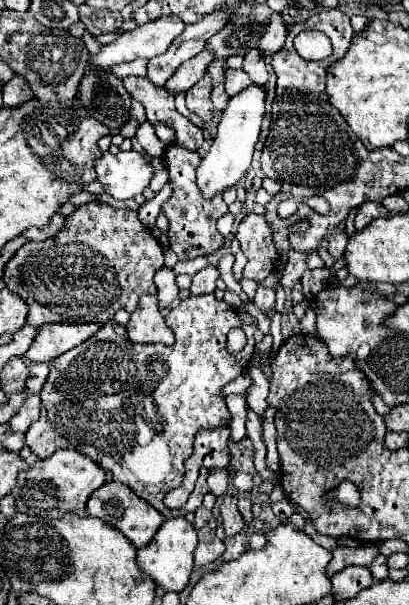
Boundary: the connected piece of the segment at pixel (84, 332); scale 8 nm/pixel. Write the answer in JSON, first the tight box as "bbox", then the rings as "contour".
{"bbox":[25,323,102,362],"contour":[[[52,323],[37,330],[37,336],[25,354],[27,362],[51,362],[59,354],[75,348],[93,336],[102,324],[99,323]]]}

